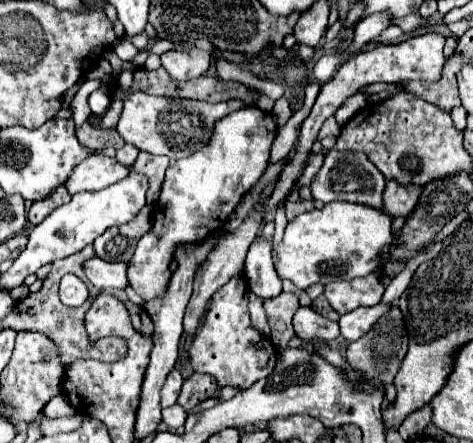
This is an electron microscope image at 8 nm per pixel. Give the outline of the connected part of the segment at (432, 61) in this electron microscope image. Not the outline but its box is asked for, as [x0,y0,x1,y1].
[266,33,444,209]

